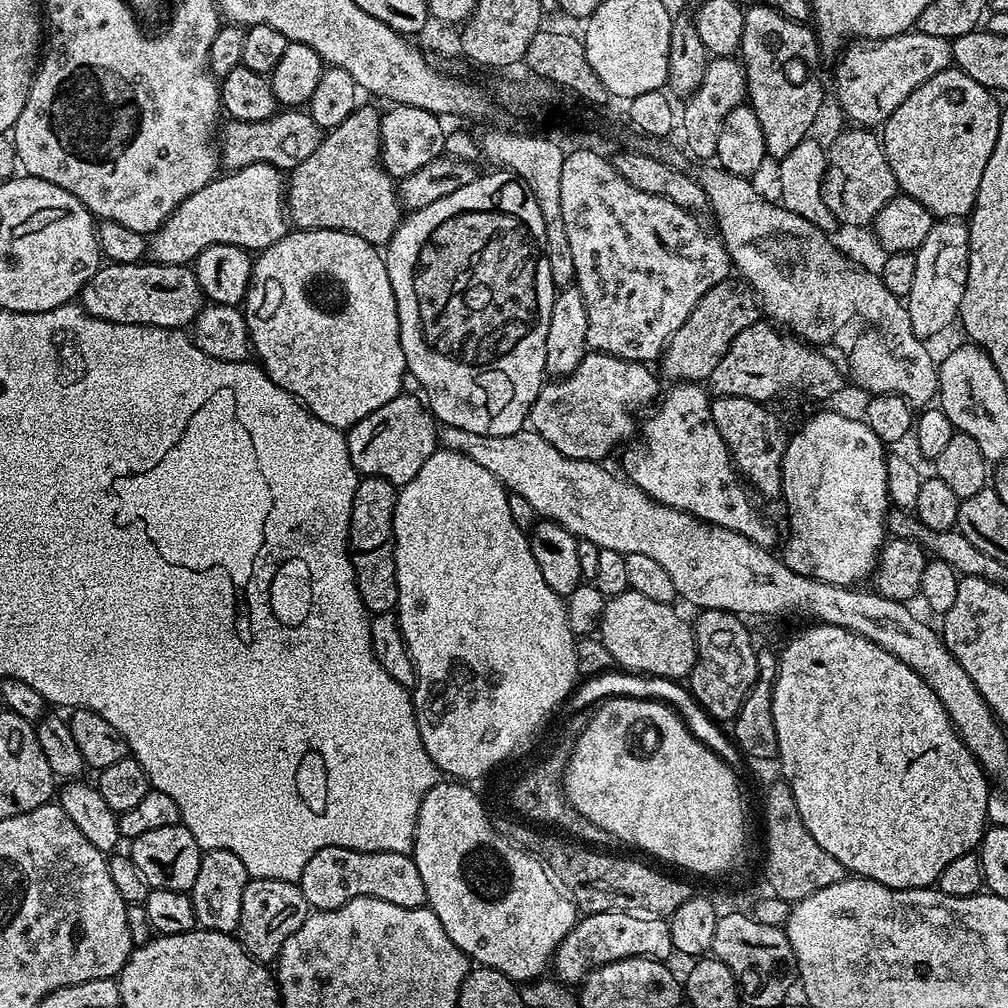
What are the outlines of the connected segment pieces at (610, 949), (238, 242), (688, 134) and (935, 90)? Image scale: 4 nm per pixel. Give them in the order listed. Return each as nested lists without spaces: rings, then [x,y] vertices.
[[[589,912],[581,915],[575,926],[566,934],[566,938],[556,947],[554,957],[554,972],[561,981],[583,981],[584,977],[595,968],[601,968],[603,964],[625,960],[631,956],[648,956],[651,960],[667,961],[668,955],[673,955],[672,939],[670,938],[670,926],[668,920],[658,916],[631,916],[625,912]]]
[[[251,164],[245,168],[217,175],[202,190],[190,194],[162,222],[158,231],[151,233],[147,255],[158,264],[191,265],[206,246],[229,244],[249,250],[263,250],[278,242],[290,231],[290,221],[286,215],[286,176],[283,171],[269,164]]]
[[[718,56],[707,61],[705,74],[701,84],[683,101],[682,128],[684,124],[684,144],[697,156],[700,162],[713,159],[718,150],[718,134],[722,130],[722,122],[730,110],[745,103],[748,94],[748,83],[743,63],[730,56]]]
[[[953,66],[947,68],[945,72],[934,74],[934,78],[922,82],[922,86],[918,86],[918,90],[914,90],[914,94],[910,94],[910,98],[906,98],[902,102],[902,106],[898,106],[898,110],[894,110],[894,114],[890,114],[890,118],[884,121],[882,125],[884,153],[890,162],[890,170],[894,170],[897,189],[903,195],[922,202],[922,206],[926,206],[926,210],[930,210],[933,217],[964,218],[971,213],[972,207],[976,204],[978,186],[982,183],[982,174],[986,170],[986,162],[990,162],[990,154],[994,154],[994,142],[998,142],[998,126],[1000,125],[1002,108],[1001,105],[996,105],[995,98],[997,97],[991,88],[979,85],[978,82],[968,77],[967,74],[961,72],[959,68]]]

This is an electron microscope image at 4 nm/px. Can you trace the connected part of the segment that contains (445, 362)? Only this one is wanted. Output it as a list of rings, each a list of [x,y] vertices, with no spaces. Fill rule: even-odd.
[[[507,170],[492,171],[496,172],[488,172],[485,176],[484,173],[477,175],[475,180],[462,186],[462,190],[454,190],[454,194],[438,198],[438,202],[430,202],[430,206],[409,211],[394,230],[383,258],[396,299],[407,375],[411,379],[413,376],[424,387],[423,395],[432,415],[441,425],[450,428],[470,430],[470,434],[501,436],[521,431],[529,423],[534,398],[538,398],[540,389],[546,383],[546,330],[550,330],[550,310],[554,306],[558,289],[550,278],[550,261],[546,258],[546,226],[542,222],[542,210],[534,194],[519,176],[514,176]]]

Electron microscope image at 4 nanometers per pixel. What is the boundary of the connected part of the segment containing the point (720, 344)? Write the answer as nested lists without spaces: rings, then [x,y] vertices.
[[[729,278],[712,287],[699,299],[698,306],[691,311],[690,318],[686,320],[671,336],[665,345],[664,351],[660,356],[662,362],[661,375],[670,378],[669,381],[679,383],[699,383],[707,381],[721,361],[722,355],[726,354],[726,350],[733,344],[734,338],[748,329],[750,325],[757,323],[760,318],[760,308],[755,293],[742,280]]]

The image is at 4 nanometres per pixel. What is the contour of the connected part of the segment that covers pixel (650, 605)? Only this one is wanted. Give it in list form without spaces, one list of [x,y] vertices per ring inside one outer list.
[[[626,591],[617,596],[605,599],[604,609],[600,612],[598,633],[608,656],[613,660],[613,665],[627,670],[632,674],[646,676],[660,676],[663,680],[683,681],[692,675],[692,668],[696,665],[696,634],[691,623],[688,624],[675,612],[672,604],[653,602],[646,598],[646,594]]]

